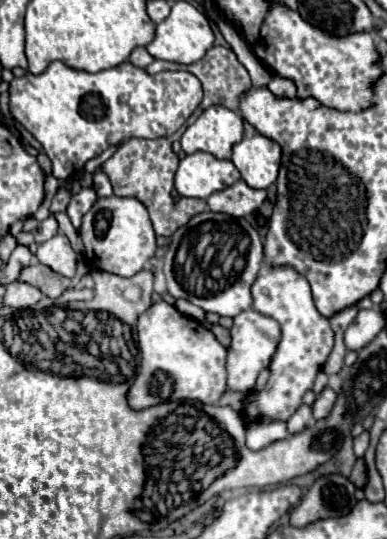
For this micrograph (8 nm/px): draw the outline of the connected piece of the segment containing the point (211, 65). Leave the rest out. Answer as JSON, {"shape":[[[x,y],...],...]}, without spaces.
{"shape":[[[212,46],[208,52],[206,52],[206,56],[202,58],[202,60],[198,60],[198,62],[194,62],[194,64],[176,64],[176,62],[166,62],[166,60],[154,60],[150,66],[146,66],[146,70],[150,72],[150,74],[156,74],[156,72],[162,72],[162,70],[188,70],[188,72],[192,72],[200,82],[202,82],[202,88],[204,88],[204,100],[202,100],[202,104],[200,104],[200,108],[192,114],[192,118],[186,122],[186,126],[190,124],[190,122],[194,122],[196,120],[196,116],[202,112],[202,110],[206,110],[208,106],[212,106],[212,104],[218,104],[220,102],[220,106],[226,106],[226,108],[230,108],[230,110],[238,110],[238,106],[240,106],[240,96],[244,94],[244,92],[248,92],[248,90],[252,90],[252,82],[250,82],[250,76],[248,76],[248,72],[246,72],[246,68],[238,62],[238,58],[236,58],[236,54],[232,52],[232,48],[228,48],[228,46]]]}

